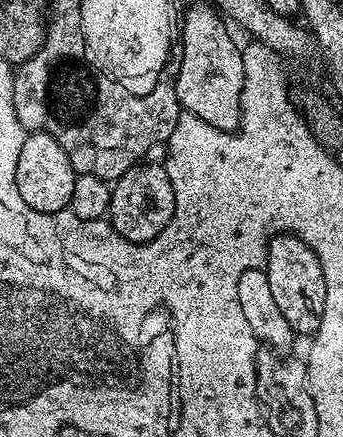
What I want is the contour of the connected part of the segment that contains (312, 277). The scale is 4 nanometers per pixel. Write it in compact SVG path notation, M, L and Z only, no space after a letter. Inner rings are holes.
M281 233L270 238L267 244L267 274L271 285L271 297L275 297L275 305L279 305L283 317L287 317L287 325L298 336L312 336L319 329L319 321L323 317L323 297L327 293L327 284L323 277L321 263L317 254L312 251L296 234Z

